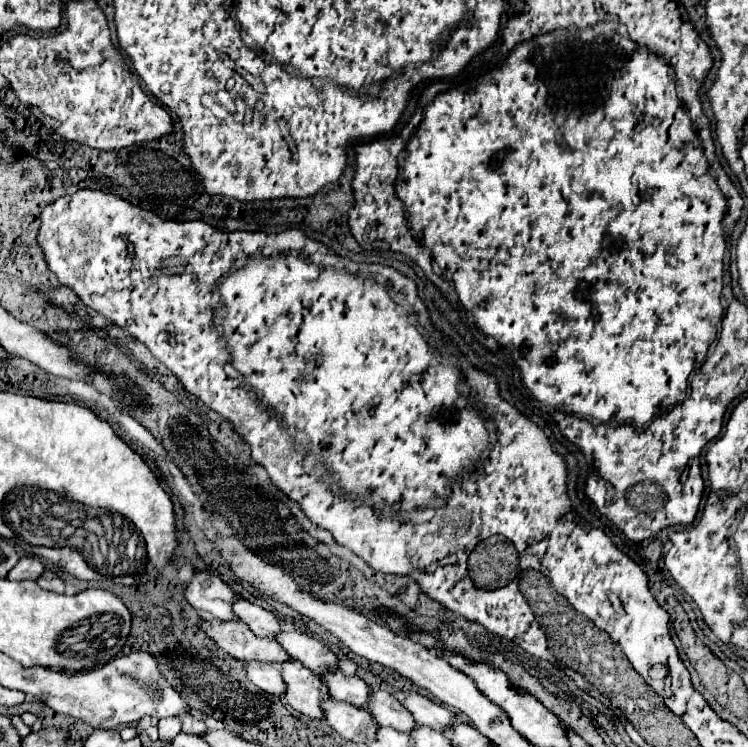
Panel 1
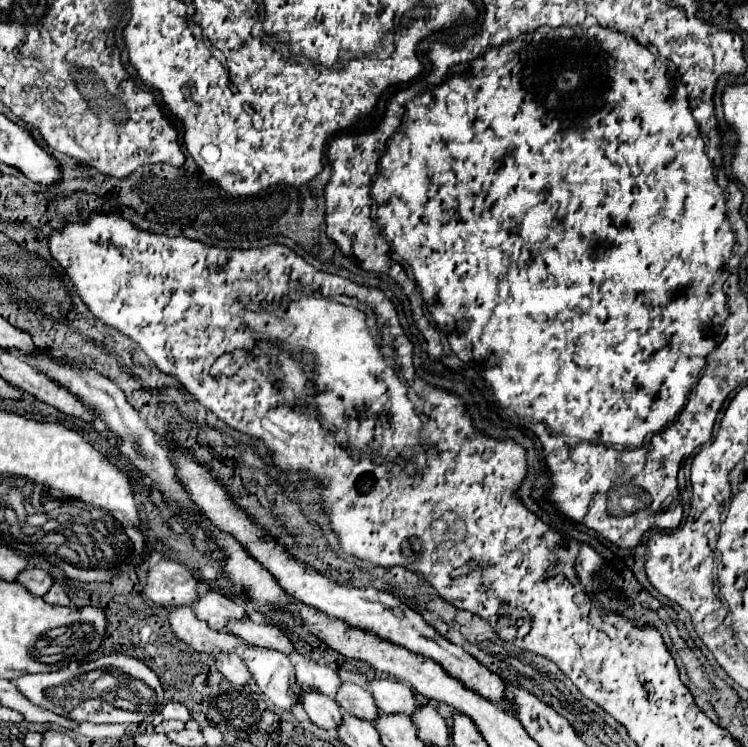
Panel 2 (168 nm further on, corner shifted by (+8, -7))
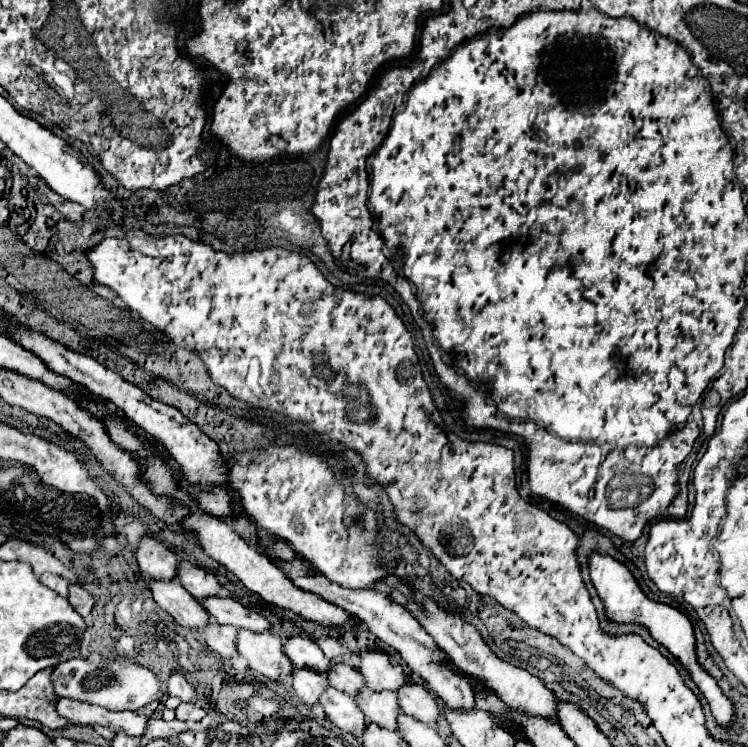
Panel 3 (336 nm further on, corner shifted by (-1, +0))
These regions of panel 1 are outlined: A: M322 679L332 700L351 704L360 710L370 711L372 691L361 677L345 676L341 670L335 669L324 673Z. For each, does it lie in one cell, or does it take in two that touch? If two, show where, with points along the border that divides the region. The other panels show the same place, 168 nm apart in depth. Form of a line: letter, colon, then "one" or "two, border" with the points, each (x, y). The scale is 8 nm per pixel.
A: one

